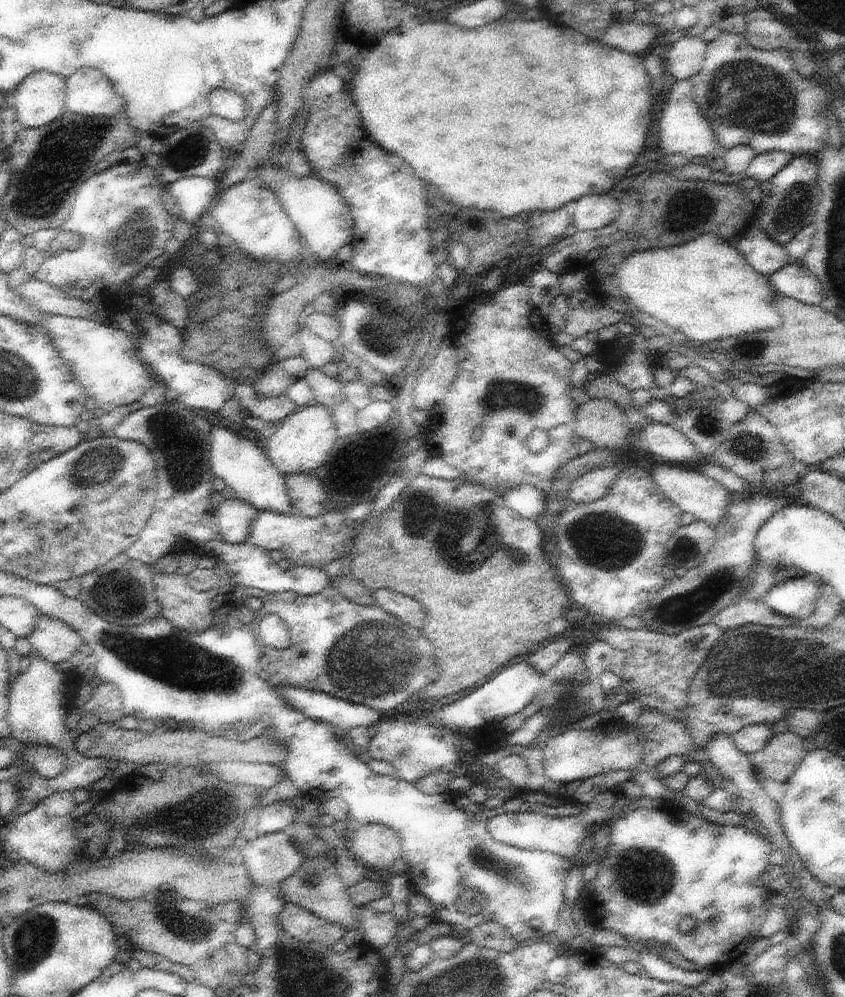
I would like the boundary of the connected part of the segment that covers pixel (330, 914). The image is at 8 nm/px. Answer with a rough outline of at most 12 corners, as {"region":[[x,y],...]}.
{"region":[[306,859],[282,884],[286,903],[348,931],[359,908],[337,866]]}

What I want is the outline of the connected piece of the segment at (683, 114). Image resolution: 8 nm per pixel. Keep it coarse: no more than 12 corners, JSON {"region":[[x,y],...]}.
{"region":[[690,79],[677,81],[663,108],[660,148],[687,162],[719,144]]}

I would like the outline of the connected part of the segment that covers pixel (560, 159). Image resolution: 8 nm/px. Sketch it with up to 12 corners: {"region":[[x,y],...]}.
{"region":[[549,17],[388,32],[352,101],[452,203],[609,192],[644,58]]}

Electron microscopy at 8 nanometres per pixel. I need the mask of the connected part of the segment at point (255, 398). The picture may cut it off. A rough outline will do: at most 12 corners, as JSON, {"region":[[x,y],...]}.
{"region":[[235,386],[233,396],[249,416],[280,424],[298,408],[285,394],[260,397]]}

